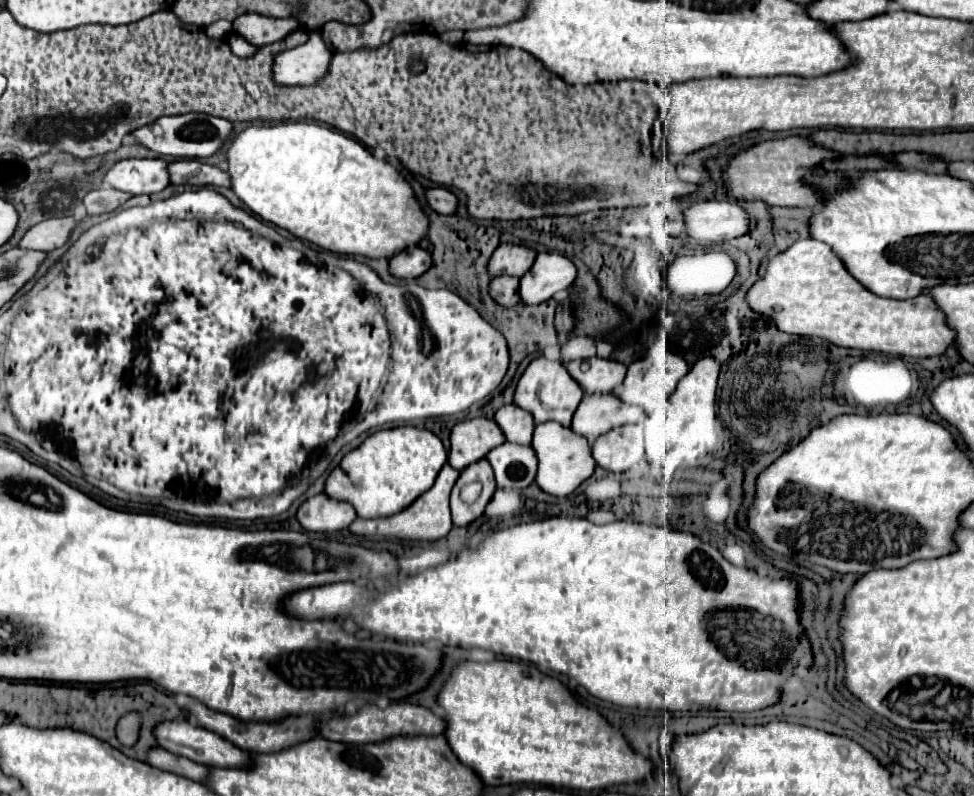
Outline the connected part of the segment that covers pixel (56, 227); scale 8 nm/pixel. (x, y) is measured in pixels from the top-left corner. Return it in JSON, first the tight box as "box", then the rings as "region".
{"box":[19,216,79,252],"region":[[[65,216],[65,218],[49,218],[43,220],[41,224],[33,226],[21,240],[19,248],[29,248],[29,250],[43,250],[43,252],[51,252],[59,246],[63,246],[73,228],[79,224],[77,218],[73,216]]]}

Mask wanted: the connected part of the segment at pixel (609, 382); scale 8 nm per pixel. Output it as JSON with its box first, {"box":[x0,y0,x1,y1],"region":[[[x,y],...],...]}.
{"box":[565,358,627,394],"region":[[[591,358],[591,366],[587,372],[581,372],[581,362],[571,360],[565,364],[567,372],[583,386],[589,394],[593,392],[613,392],[615,386],[621,386],[627,366],[615,360],[603,360],[603,358]]]}

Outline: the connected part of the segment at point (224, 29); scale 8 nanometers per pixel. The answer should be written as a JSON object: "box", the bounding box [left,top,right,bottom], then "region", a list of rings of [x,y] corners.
{"box":[203,20,231,38],"region":[[[219,20],[219,22],[203,28],[203,32],[207,32],[207,36],[211,36],[211,38],[223,38],[223,36],[227,36],[231,32],[231,22]]]}

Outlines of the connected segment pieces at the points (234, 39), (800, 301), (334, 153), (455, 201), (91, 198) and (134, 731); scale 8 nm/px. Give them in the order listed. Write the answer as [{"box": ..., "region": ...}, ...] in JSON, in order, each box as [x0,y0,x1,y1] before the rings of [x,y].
[{"box":[227,34,259,56],"region":[[[231,34],[227,42],[229,42],[231,50],[233,50],[237,56],[255,56],[255,52],[259,52],[257,46],[249,44],[249,42],[247,42],[245,38],[241,38],[239,34]]]},{"box":[747,238,955,358],"region":[[[813,238],[799,240],[787,252],[771,258],[767,264],[765,278],[761,278],[747,292],[747,302],[755,312],[771,318],[775,326],[783,332],[827,338],[829,342],[845,348],[911,356],[911,358],[931,358],[945,354],[947,348],[955,344],[955,330],[949,328],[947,316],[939,312],[939,306],[935,306],[935,302],[929,300],[929,296],[917,296],[911,300],[893,300],[877,296],[867,288],[863,288],[863,284],[859,284],[859,280],[855,280],[847,272],[845,264],[837,260],[835,252],[827,248],[827,244],[817,242]]]},{"box":[227,120,429,258],"region":[[[303,120],[249,126],[229,142],[227,162],[233,192],[259,218],[329,252],[365,258],[391,258],[409,246],[417,246],[427,236],[429,218],[411,184],[391,164],[377,160],[363,144],[317,122]]]},{"box":[427,188,459,214],"region":[[[447,188],[427,190],[427,202],[439,214],[455,214],[457,206],[459,206],[459,198],[453,192],[449,192]]]},{"box":[85,188,135,214],"region":[[[99,188],[99,190],[93,190],[85,196],[85,208],[87,208],[87,214],[109,214],[113,210],[117,210],[121,204],[125,204],[129,198],[133,198],[135,194],[129,194],[129,192],[119,192],[115,188]]]},{"box":[115,712,141,746],"region":[[[127,712],[117,722],[117,728],[115,728],[117,740],[123,746],[133,746],[139,740],[139,730],[141,730],[141,714],[139,712]]]}]

